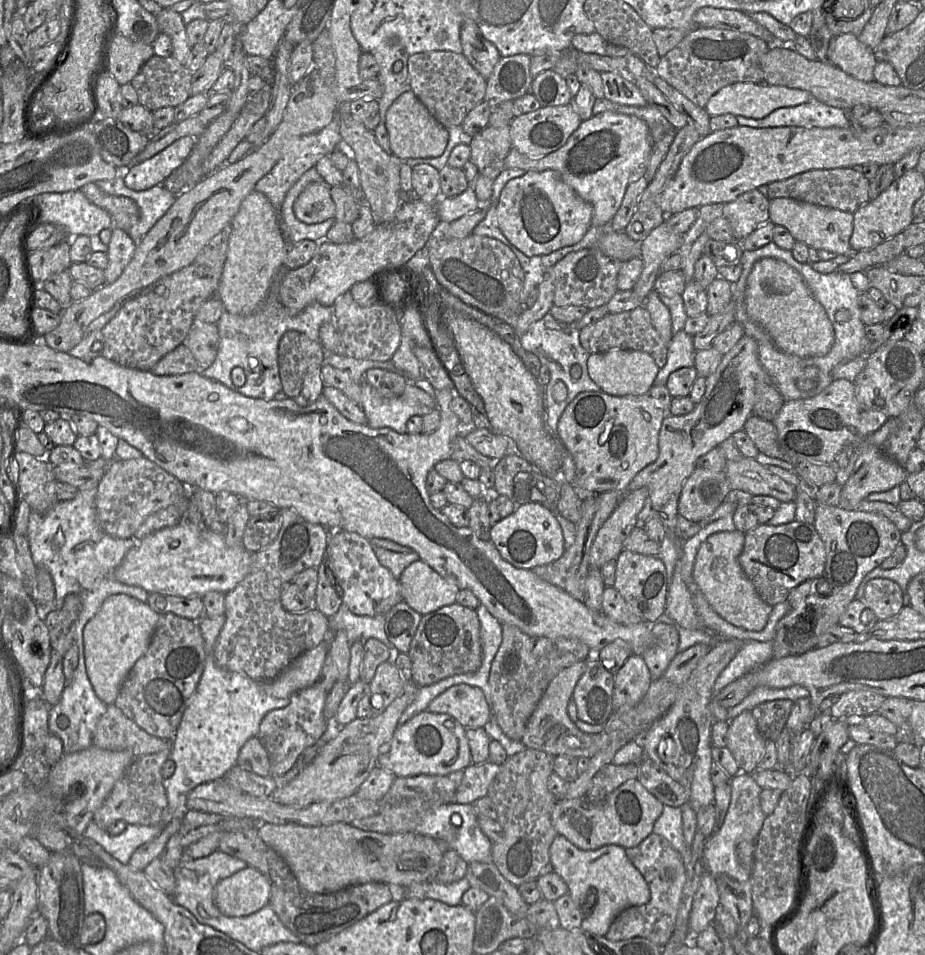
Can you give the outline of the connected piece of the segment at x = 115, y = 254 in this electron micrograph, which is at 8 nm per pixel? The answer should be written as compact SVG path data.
M113 227L108 245L109 264L104 270L105 285L114 283L132 260L137 243L124 230Z

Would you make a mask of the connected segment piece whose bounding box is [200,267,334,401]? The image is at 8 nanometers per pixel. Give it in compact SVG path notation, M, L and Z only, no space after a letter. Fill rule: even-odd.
M282 267L278 271L264 304L255 313L234 315L224 310L216 323L219 333L218 353L212 365L200 369L203 376L220 382L244 396L270 401L282 390L278 346L284 333L287 331L299 332L321 344L319 329L322 324L333 322L332 307L312 303L299 313L291 313L279 299L280 286L286 269L286 267ZM235 367L242 368L246 375L246 382L241 387L236 386L231 379L231 372Z

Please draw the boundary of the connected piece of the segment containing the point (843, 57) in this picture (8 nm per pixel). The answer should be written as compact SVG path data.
M845 33L837 36L832 52L832 64L862 81L874 81L877 63L874 49L863 44L858 36Z

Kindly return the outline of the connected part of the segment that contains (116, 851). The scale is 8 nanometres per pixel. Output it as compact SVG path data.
M92 820L84 835L98 843L108 854L120 863L128 865L132 854L141 845L153 841L161 834L165 825L134 825L128 824L126 829L117 836L110 835L108 830L101 829Z

